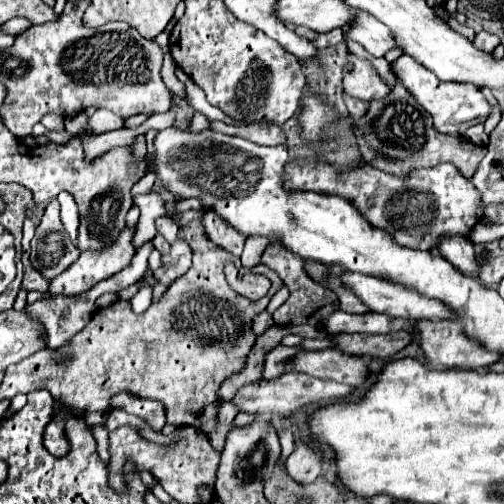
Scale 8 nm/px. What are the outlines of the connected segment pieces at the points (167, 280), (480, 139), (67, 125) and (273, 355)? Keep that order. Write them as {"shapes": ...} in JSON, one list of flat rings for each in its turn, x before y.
{"shapes":[[[176,241,170,247,170,253,162,255,162,265,154,271,157,281,168,287,190,268,190,247,184,241]],[[483,123,474,125,471,128,469,128,464,136,469,141,472,140,472,141,478,142,479,144,477,145,487,145,489,140,489,137,484,131]],[[76,113,76,115,64,119,64,129,70,135,78,135,78,133,84,133,86,131,86,123,88,123,86,113]],[[278,345,274,351,270,351,266,355,266,367,262,376,269,380,276,378,287,372,286,362,296,357,296,353,300,353,302,347,286,347,286,345]]]}

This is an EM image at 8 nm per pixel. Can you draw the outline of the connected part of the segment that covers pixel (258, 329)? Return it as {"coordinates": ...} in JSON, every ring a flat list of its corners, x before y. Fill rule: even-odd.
{"coordinates":[[264,311,264,313,260,313,260,315,256,315,256,319,252,321,252,329,254,329,254,333,256,335,262,335,268,327,272,327,274,325,274,321,272,321,272,317]]}

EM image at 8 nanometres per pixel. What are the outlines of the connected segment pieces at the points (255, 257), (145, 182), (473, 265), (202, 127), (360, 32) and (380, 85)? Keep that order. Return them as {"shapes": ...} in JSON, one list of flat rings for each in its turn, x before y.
{"shapes":[[[262,237,256,239,248,239,244,245,244,253,242,253,242,265,244,267,254,267,260,261,260,255,266,249,266,241,262,241]],[[149,172,145,177,143,177,134,187,131,189,131,195,132,197,136,196,137,194,146,193,149,191,154,183,155,183,156,177,152,172]],[[446,237,440,241,438,253,446,257,456,269,466,275,478,277,478,261,474,257,474,245,466,237]],[[196,111,192,121,190,121,190,131,200,133,200,131,206,131,206,129,210,129,210,119,206,115,202,115,200,111]],[[364,11,356,15,354,23,348,29,348,37,358,41,372,57,384,57,390,49,398,49,398,43,394,41,394,35,390,35,386,25]],[[350,55,350,69,344,73,344,93,362,101,374,101,386,97,390,87,380,79,378,71,368,59]]]}

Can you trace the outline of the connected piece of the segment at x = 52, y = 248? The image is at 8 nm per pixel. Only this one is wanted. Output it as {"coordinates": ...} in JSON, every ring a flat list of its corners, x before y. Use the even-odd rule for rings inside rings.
{"coordinates":[[52,199,32,239,30,261,46,279,54,279,66,271,78,259,78,255,78,247,70,241,60,221,60,203]]}

